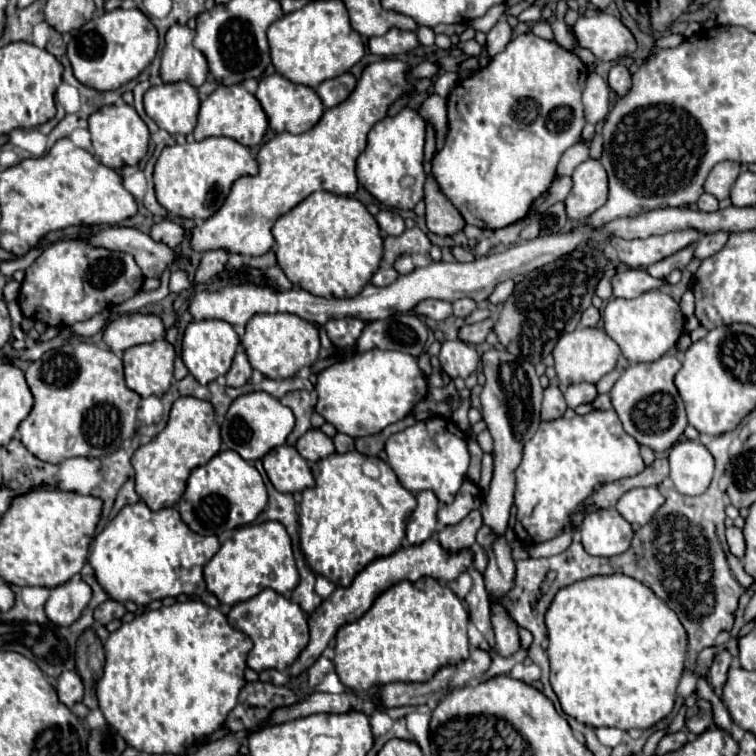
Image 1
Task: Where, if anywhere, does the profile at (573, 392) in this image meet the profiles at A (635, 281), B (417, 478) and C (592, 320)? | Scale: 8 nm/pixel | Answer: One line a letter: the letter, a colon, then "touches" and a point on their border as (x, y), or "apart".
A: apart
B: apart
C: apart

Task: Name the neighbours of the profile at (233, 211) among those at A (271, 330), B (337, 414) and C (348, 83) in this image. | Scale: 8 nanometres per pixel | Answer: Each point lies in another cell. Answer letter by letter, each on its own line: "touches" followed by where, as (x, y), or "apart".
A: apart
B: apart
C: touches (345, 99)

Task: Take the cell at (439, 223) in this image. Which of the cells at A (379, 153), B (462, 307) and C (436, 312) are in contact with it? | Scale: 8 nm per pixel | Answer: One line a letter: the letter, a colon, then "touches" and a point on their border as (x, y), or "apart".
A: touches (423, 186)
B: apart
C: apart

